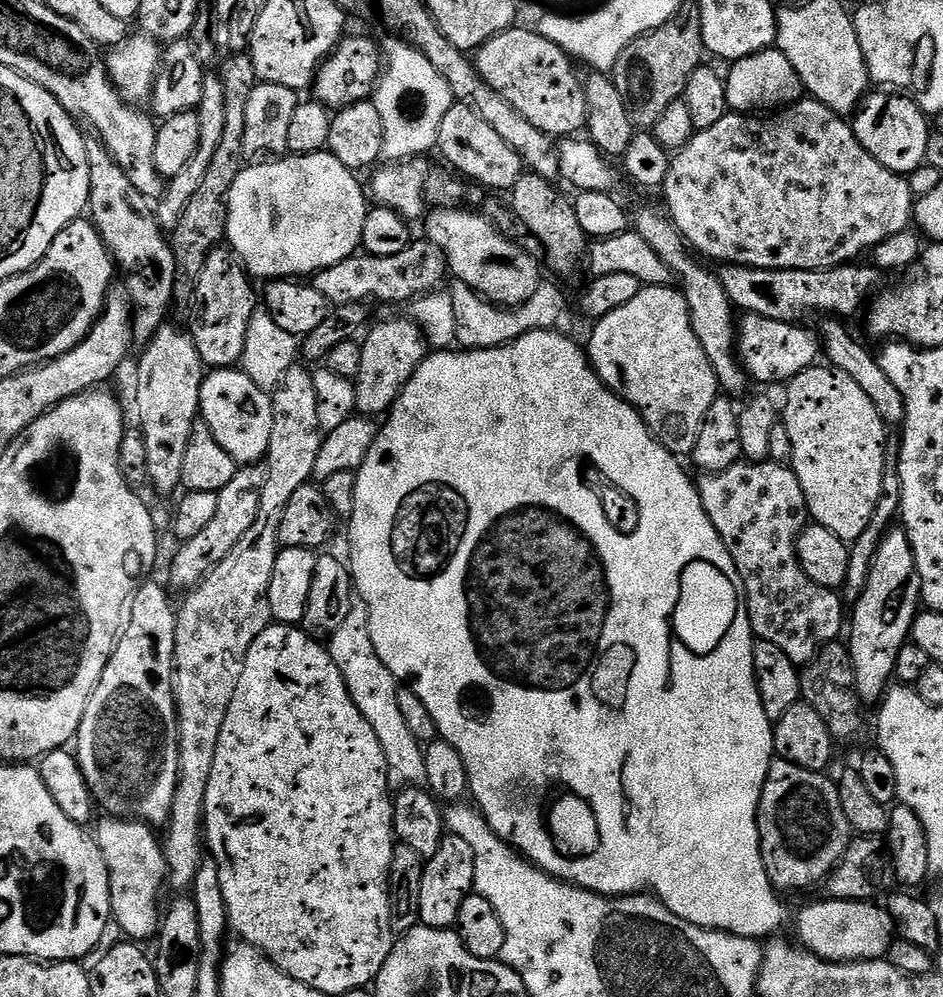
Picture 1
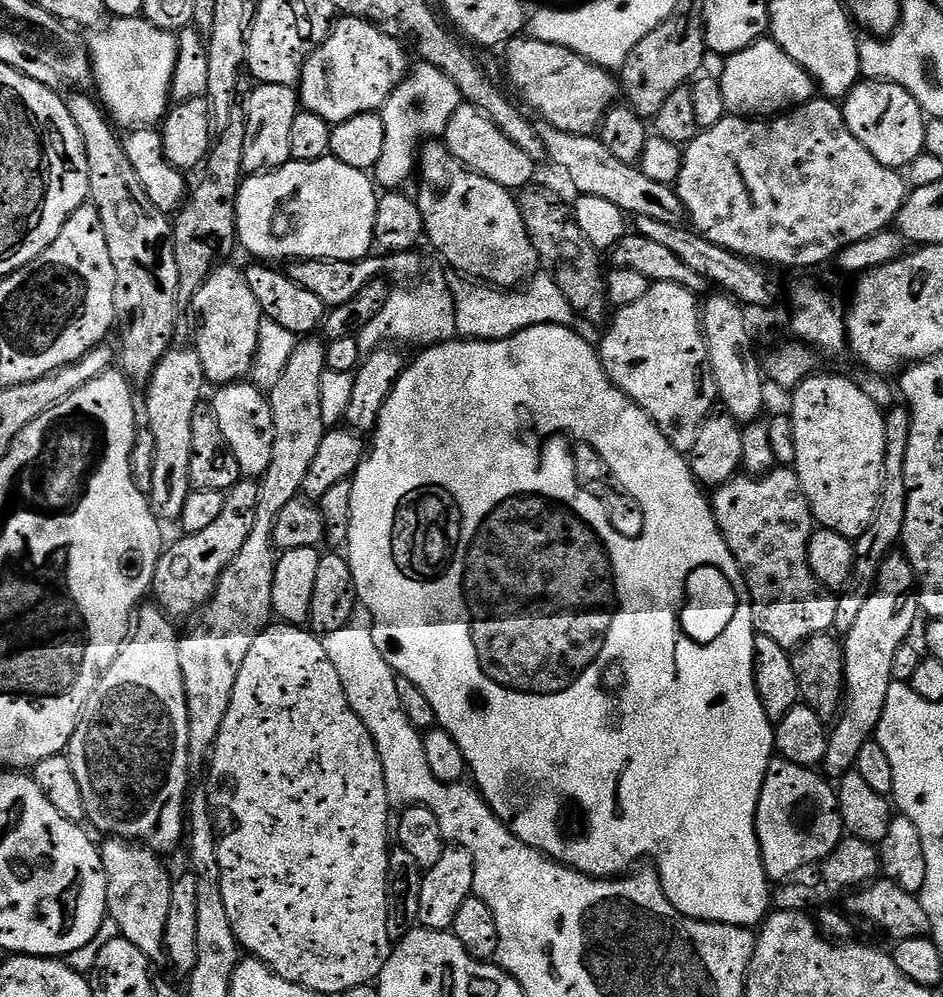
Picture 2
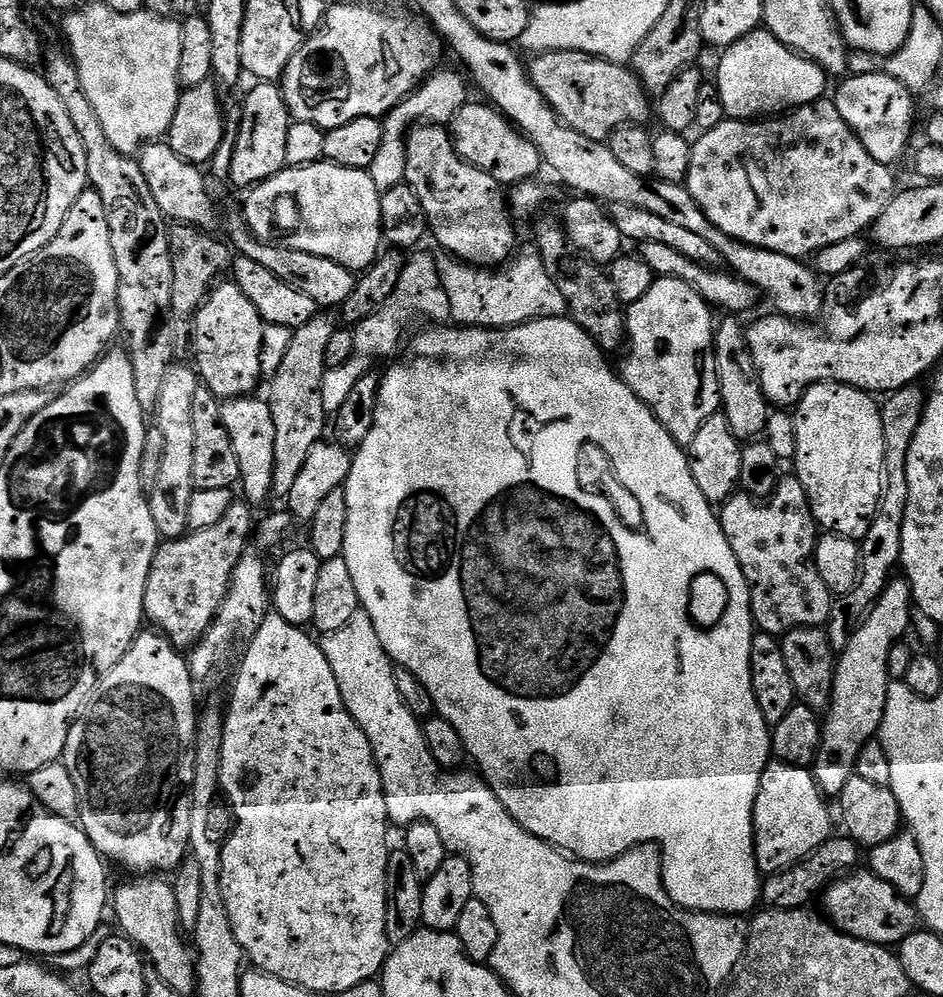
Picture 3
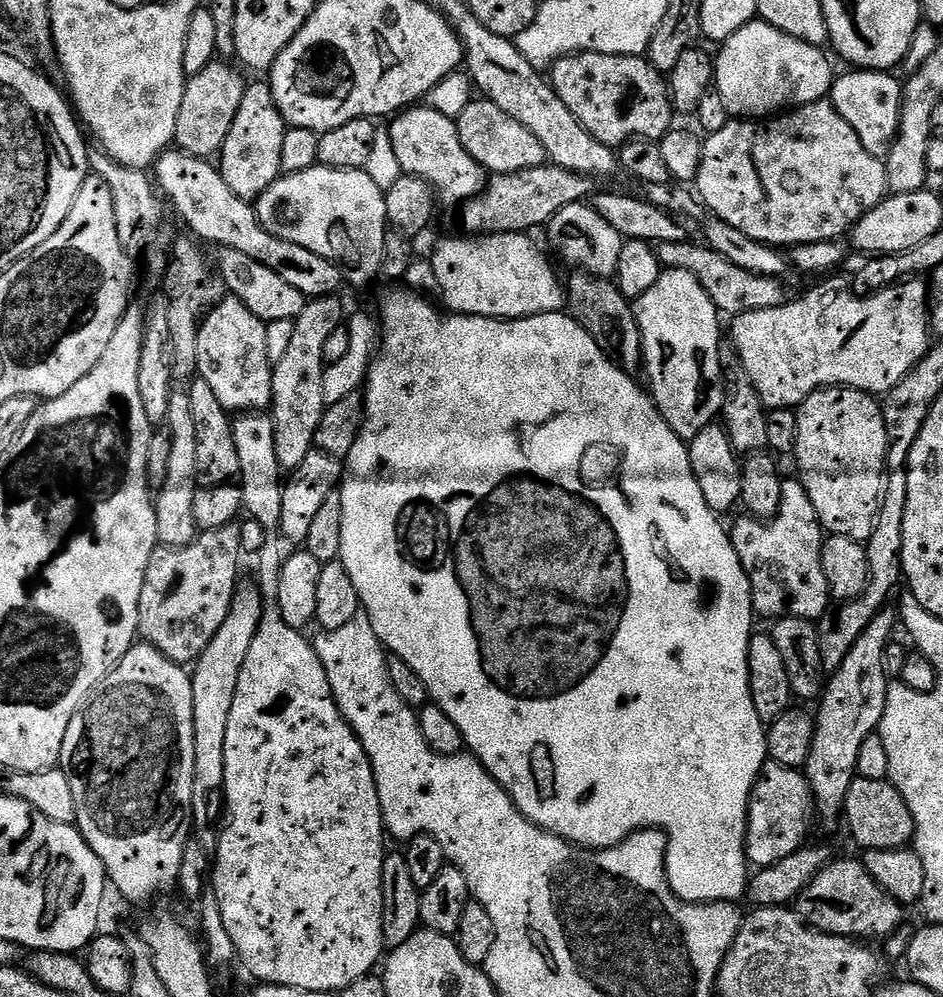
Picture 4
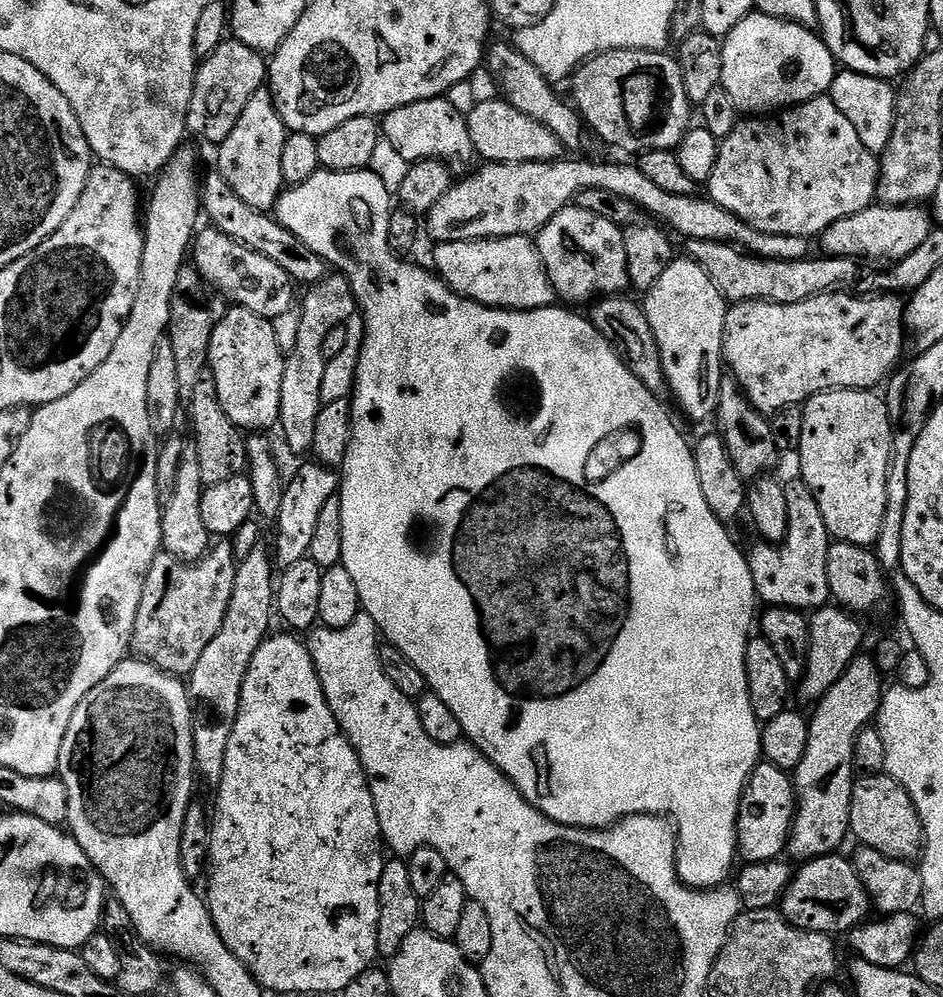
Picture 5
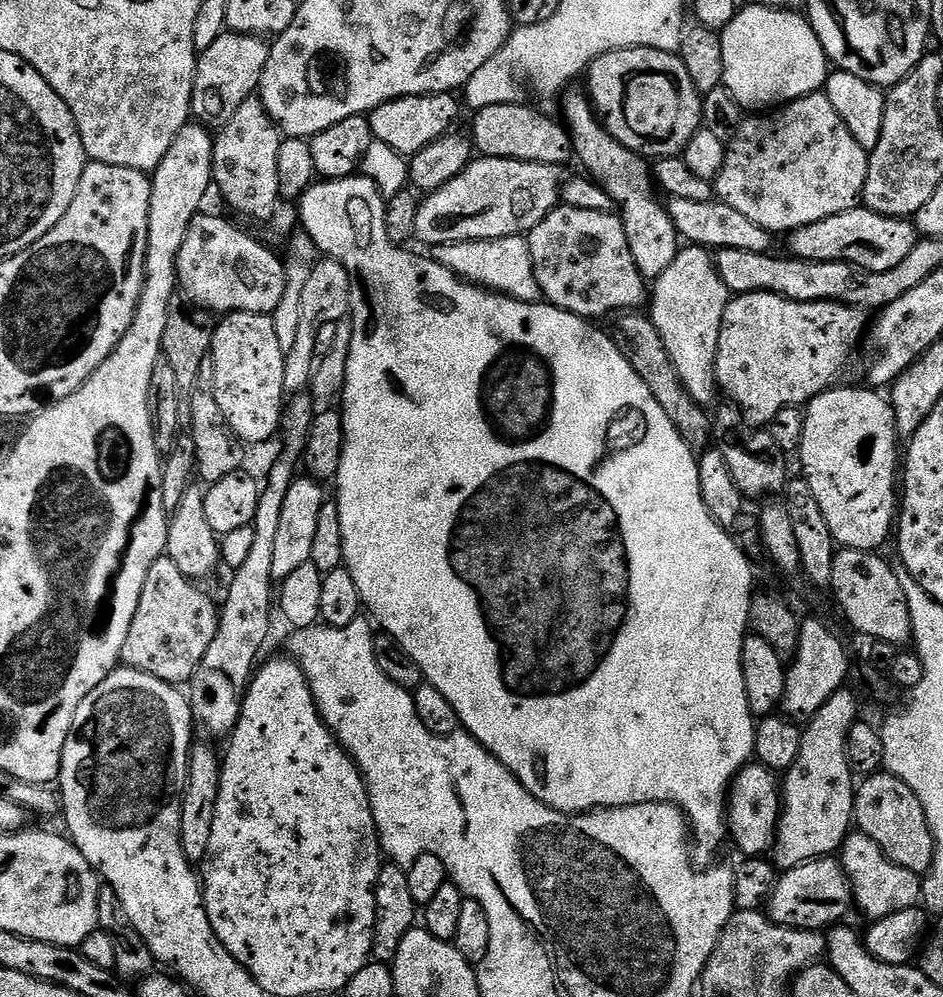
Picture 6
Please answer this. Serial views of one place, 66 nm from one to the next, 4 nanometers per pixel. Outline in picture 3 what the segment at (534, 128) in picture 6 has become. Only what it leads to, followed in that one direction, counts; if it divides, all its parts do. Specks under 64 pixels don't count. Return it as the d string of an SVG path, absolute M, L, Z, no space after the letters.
M469 102L461 106L458 114L451 118L450 131L460 157L478 166L478 170L486 170L486 174L490 174L490 178L494 178L501 186L515 186L541 175L542 161L534 142L526 139L515 124L487 102Z

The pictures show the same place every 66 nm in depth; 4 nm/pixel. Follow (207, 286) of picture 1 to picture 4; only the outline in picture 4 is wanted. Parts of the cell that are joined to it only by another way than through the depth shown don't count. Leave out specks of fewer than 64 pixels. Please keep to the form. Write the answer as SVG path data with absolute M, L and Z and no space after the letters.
M229 295L217 308L212 308L204 317L198 330L199 379L206 381L218 397L218 402L230 414L260 414L272 406L272 369L274 361L266 350L267 323L255 316L236 296Z

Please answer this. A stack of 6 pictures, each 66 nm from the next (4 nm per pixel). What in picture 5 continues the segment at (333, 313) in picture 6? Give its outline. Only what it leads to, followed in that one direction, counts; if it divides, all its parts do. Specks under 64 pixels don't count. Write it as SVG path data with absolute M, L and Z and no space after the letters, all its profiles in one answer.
M329 274L307 289L304 305L298 308L300 321L298 322L298 339L294 342L294 350L290 350L284 357L282 370L282 402L280 403L279 431L284 431L284 440L292 452L307 453L314 442L314 422L321 410L320 391L322 390L322 374L326 374L326 361L322 354L322 342L326 334L334 327L347 324L348 320L357 315L356 300L352 297L352 287L348 279L339 274Z

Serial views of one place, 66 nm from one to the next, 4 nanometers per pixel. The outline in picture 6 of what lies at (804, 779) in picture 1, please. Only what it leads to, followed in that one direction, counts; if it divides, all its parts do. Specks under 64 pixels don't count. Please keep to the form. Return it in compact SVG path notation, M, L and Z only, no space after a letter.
M749 762L732 779L728 790L726 805L726 832L736 843L736 848L744 858L760 858L771 853L776 843L776 828L780 825L782 811L782 784L777 773L769 770L765 764Z

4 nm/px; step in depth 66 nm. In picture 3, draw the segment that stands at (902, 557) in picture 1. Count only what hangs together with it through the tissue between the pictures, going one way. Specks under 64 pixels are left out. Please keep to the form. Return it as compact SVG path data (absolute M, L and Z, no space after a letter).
M893 578L888 581L886 590L878 598L878 602L872 607L868 617L856 627L856 632L850 638L850 642L839 653L836 662L836 677L834 678L834 690L832 701L828 711L822 720L822 731L820 733L820 752L816 755L814 775L816 784L824 793L825 797L839 797L842 786L852 776L856 775L856 763L858 753L862 746L870 742L880 731L880 723L886 714L886 698L890 681L888 678L888 659L890 650L905 639L904 631L909 631L914 620L914 601L912 599L912 588L908 581L903 578Z

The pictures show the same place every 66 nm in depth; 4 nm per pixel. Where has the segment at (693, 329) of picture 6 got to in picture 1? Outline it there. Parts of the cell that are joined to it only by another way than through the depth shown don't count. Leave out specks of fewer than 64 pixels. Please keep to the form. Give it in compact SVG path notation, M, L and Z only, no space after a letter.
M672 286L641 287L640 293L632 301L626 302L626 306L606 314L591 327L592 337L586 343L586 351L598 378L614 395L621 396L632 408L640 411L646 426L667 452L677 458L691 457L694 442L698 442L698 430L706 418L706 410L710 410L710 402L717 398L718 385L714 366L710 366L710 358L706 358L702 342L694 338L683 292Z

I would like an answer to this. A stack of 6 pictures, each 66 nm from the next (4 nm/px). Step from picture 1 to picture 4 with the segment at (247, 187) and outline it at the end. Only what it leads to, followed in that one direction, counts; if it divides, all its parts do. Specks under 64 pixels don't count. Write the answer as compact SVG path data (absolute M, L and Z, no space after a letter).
M317 166L307 168L305 172L289 172L281 175L255 201L254 207L262 226L270 234L286 238L286 242L298 242L306 250L314 250L322 258L334 262L344 273L344 279L350 285L364 288L372 279L380 276L380 267L384 257L384 238L390 231L385 189L374 186L370 174L355 168L325 168Z

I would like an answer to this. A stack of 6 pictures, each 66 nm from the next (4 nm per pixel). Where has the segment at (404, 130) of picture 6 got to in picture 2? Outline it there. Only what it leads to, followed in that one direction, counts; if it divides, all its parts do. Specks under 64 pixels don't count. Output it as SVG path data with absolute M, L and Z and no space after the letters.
M436 138L419 149L418 180L419 176L420 193L414 199L422 214L424 236L453 273L505 290L515 290L532 279L540 255L528 237L517 197L509 189L471 172Z

